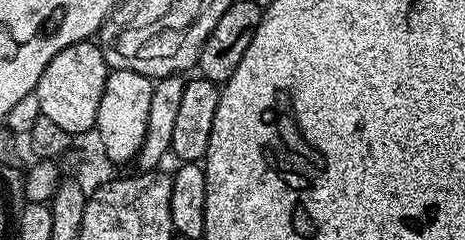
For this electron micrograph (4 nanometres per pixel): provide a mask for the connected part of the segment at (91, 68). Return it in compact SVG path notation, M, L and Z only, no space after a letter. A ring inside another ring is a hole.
M84 41L61 49L61 53L45 65L45 73L41 73L33 92L37 101L41 101L41 115L49 117L49 121L73 137L79 137L87 130L90 132L97 121L97 105L101 105L108 74L109 66L98 42Z

